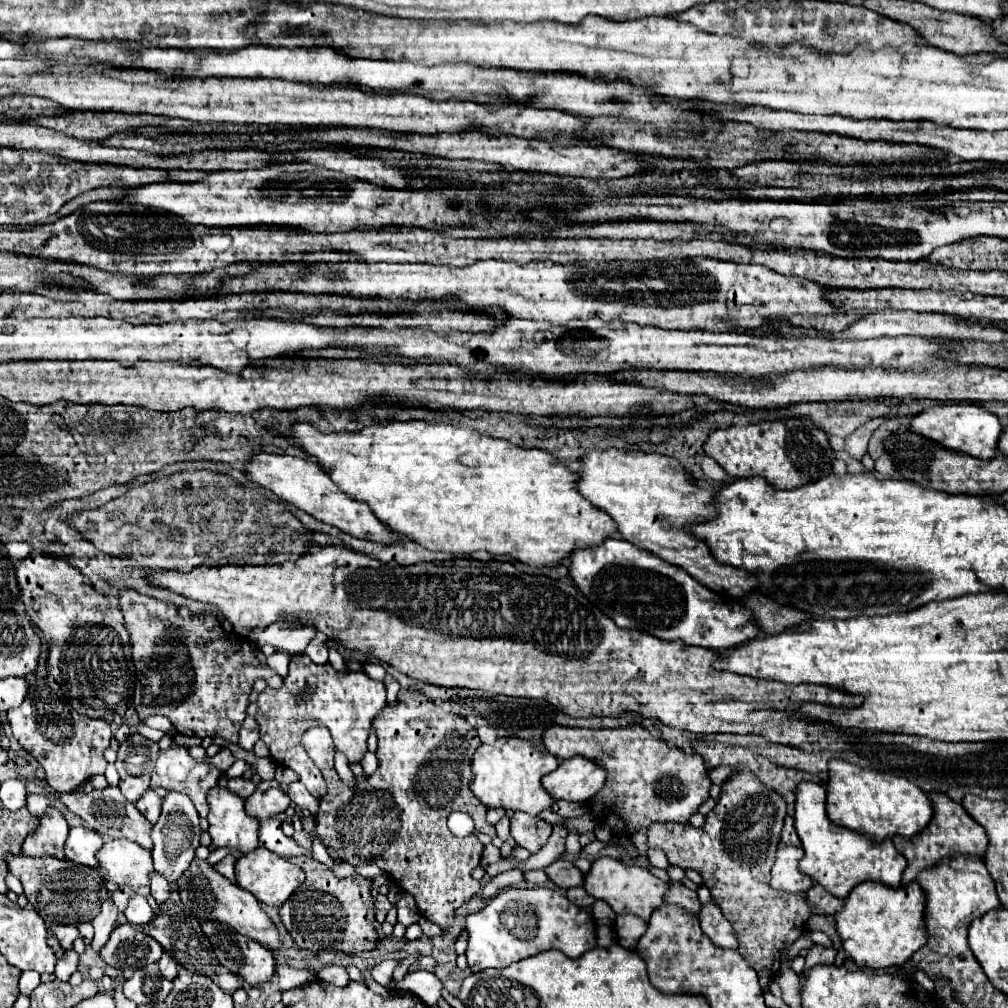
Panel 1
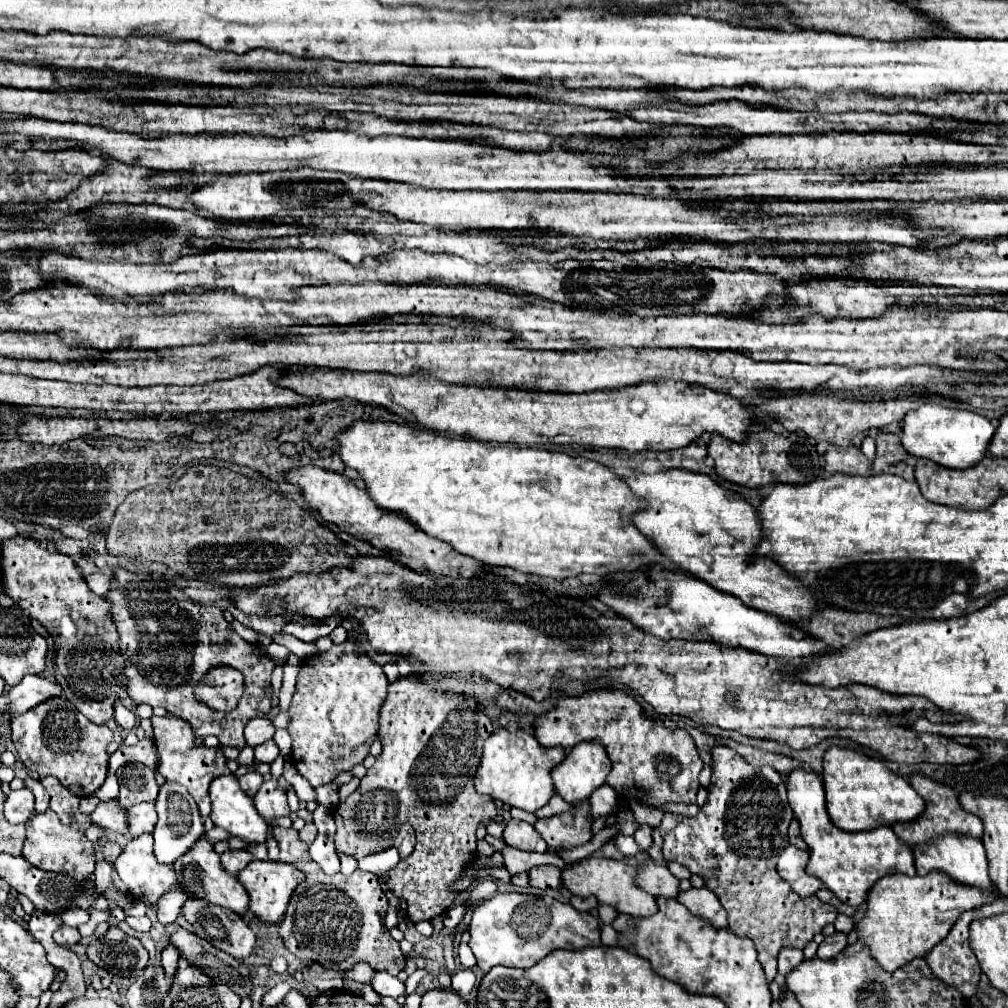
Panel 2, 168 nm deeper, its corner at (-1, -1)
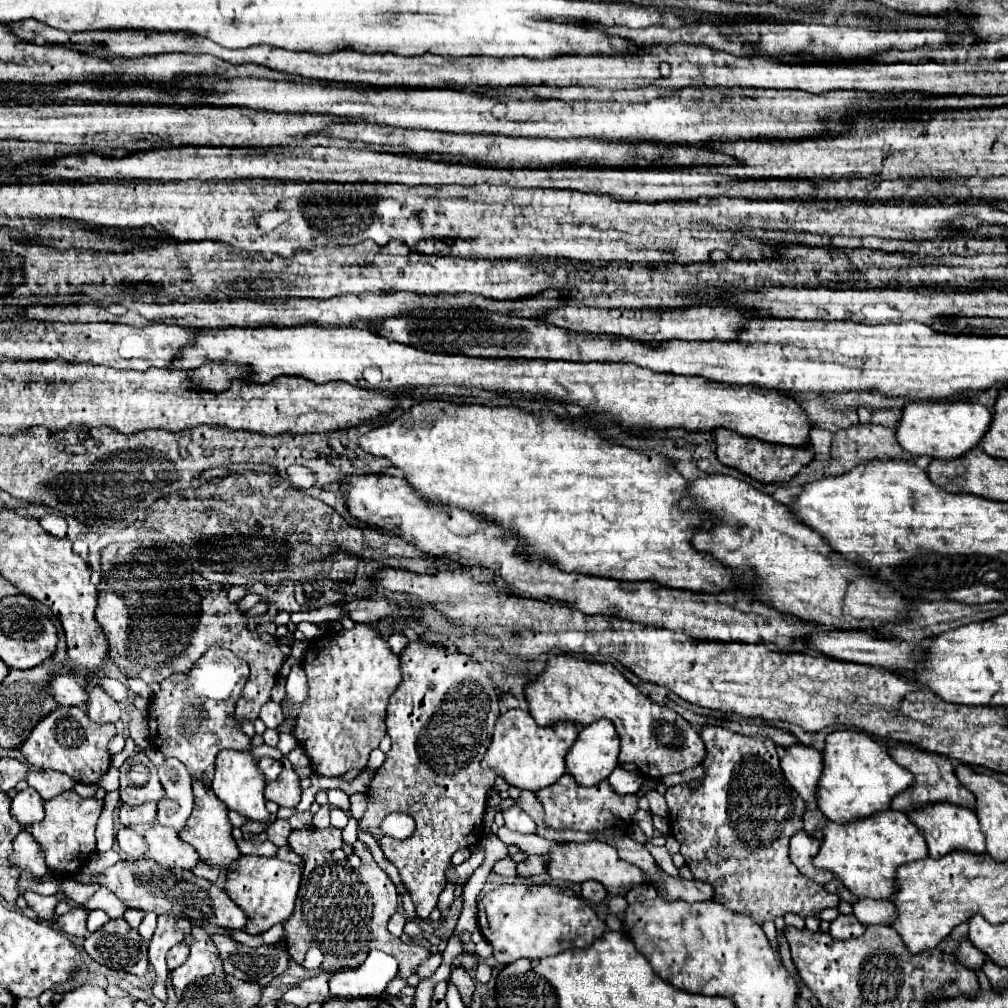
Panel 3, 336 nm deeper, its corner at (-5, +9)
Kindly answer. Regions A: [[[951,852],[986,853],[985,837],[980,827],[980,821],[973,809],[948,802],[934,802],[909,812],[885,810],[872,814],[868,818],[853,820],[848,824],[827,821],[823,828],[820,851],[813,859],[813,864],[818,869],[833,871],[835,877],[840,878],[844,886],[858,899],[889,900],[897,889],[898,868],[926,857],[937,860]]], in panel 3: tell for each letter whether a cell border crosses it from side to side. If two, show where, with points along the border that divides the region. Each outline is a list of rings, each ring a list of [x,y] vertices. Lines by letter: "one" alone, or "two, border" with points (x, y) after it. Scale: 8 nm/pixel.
A: two, border (905, 812), (905, 815), (922, 833), (926, 842), (928, 856)

